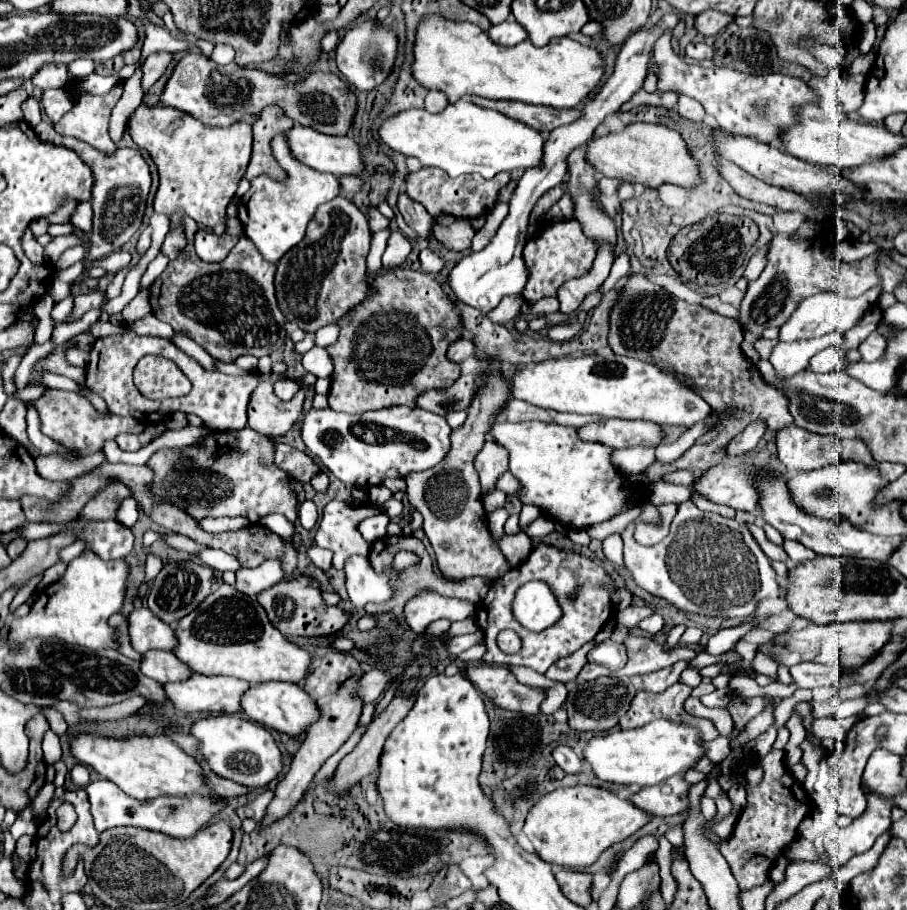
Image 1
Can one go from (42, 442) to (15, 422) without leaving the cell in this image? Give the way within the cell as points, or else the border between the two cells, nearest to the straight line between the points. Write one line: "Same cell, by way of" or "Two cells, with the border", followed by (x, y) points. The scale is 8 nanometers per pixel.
Two cells, with the border (27, 404), (27, 433), (29, 439), (35, 444), (35, 447), (37, 447), (37, 449), (40, 451), (40, 456)

